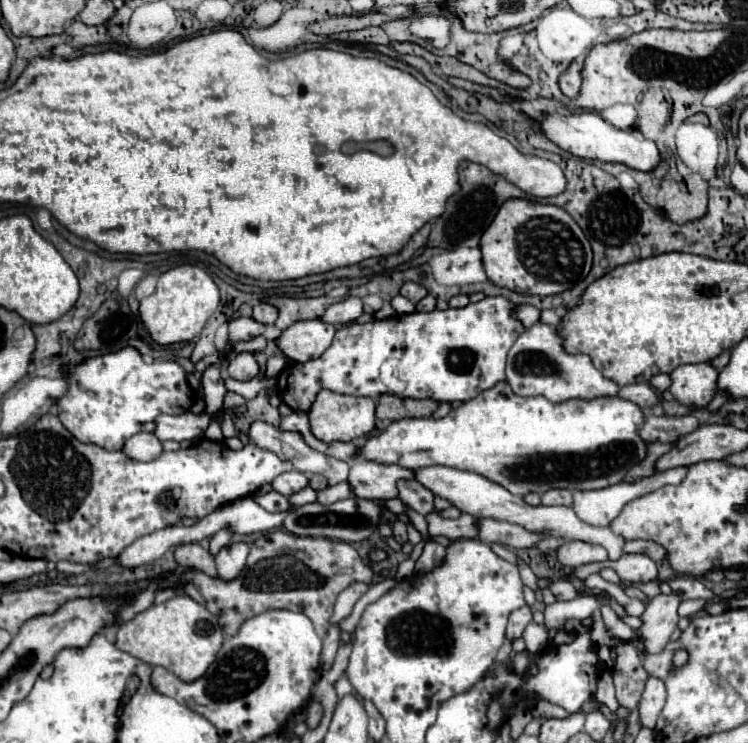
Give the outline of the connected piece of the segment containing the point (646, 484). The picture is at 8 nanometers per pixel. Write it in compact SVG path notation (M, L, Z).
M670 468L670 472L656 472L634 482L622 482L594 492L574 492L574 512L588 524L610 526L630 500L650 494L666 484L680 484L686 472L686 468Z

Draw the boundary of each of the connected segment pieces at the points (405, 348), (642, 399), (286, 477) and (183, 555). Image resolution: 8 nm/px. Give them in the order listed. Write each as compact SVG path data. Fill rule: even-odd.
M488 296L476 304L468 304L466 308L448 308L448 310L432 310L432 312L412 312L412 314L402 314L402 316L390 316L390 318L384 318L384 320L372 320L372 322L352 322L344 328L340 328L334 336L334 342L332 346L316 360L308 360L304 364L300 362L288 362L284 366L284 370L280 372L280 380L278 380L278 396L280 400L290 406L292 410L296 412L308 412L312 402L316 400L316 394L318 390L322 388L328 388L332 392L338 392L338 394L350 394L350 396L368 396L372 400L378 400L382 394L394 394L394 396L400 396L400 398L432 398L436 402L466 402L466 400L472 400L474 396L478 396L478 392L484 392L486 388L492 388L494 384L502 382L504 380L504 366L506 366L506 354L508 350L512 348L514 340L524 332L524 326L512 316L512 310L514 310L514 304L508 302L506 298L502 296Z
M646 382L622 386L620 392L618 392L618 396L622 396L624 400L630 400L630 402L634 402L634 404L638 404L638 406L644 408L644 410L652 408L652 406L658 402L656 390L654 390L650 384L646 384Z
M292 470L292 472L284 472L282 476L278 476L278 478L272 482L272 486L274 486L274 490L280 492L282 496L292 496L294 492L306 488L308 482L310 482L310 478L308 478L306 474Z
M180 544L174 550L174 558L180 566L190 566L194 570L200 570L208 574L210 578L216 578L216 564L214 556L210 556L208 550L204 550L200 544Z

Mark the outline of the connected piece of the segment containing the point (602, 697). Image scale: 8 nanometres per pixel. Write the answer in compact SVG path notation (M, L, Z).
M604 672L600 678L598 678L598 692L596 692L596 698L600 702L604 702L612 712L618 710L618 700L614 696L614 684L612 684L612 676L608 672Z

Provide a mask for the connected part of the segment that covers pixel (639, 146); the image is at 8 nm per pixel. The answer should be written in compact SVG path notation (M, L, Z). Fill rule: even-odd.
M582 112L582 114L548 114L542 120L542 134L558 144L562 150L570 152L572 156L586 158L586 160L602 160L602 162L618 162L628 166L630 170L640 172L654 172L662 160L662 154L656 146L656 142L646 138L636 130L626 132L612 124L608 124L600 114L596 112Z

